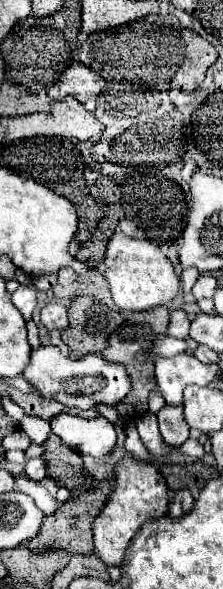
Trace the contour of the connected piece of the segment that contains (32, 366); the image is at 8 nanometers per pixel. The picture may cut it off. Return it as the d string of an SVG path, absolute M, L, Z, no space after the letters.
M41 346L31 352L29 366L23 372L25 380L29 380L45 398L53 398L61 402L67 410L89 410L97 404L115 406L121 402L133 388L131 378L125 366L115 362L105 362L99 354L87 354L81 360L67 360L57 346Z

